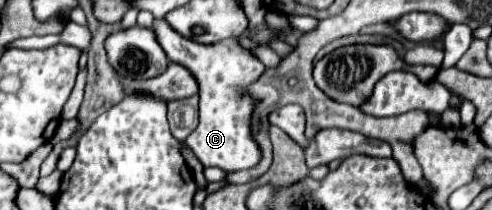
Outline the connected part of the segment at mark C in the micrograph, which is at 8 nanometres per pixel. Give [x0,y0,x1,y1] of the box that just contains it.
[153,20,265,172]

